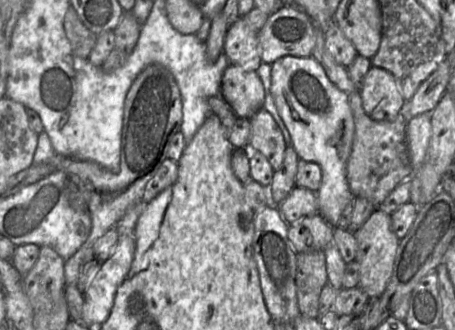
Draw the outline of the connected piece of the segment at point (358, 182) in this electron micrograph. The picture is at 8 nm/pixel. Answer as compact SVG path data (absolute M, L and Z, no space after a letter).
M316 23L314 25L316 44L312 57L322 65L329 80L339 90L348 95L353 113L355 133L352 151L346 165L346 178L349 188L355 198L366 198L378 207L397 185L410 179L413 174L407 146L406 127L409 117L399 114L391 121L376 121L370 118L363 109L360 89L357 89L350 79L347 68L338 64L329 53L326 48L323 30Z

